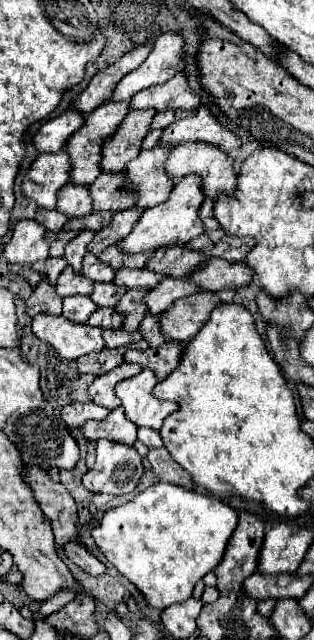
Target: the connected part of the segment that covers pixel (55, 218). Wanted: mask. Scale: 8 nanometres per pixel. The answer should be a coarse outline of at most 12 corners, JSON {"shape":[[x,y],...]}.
{"shape":[[39,209],[35,219],[61,231],[69,217],[57,209]]}

